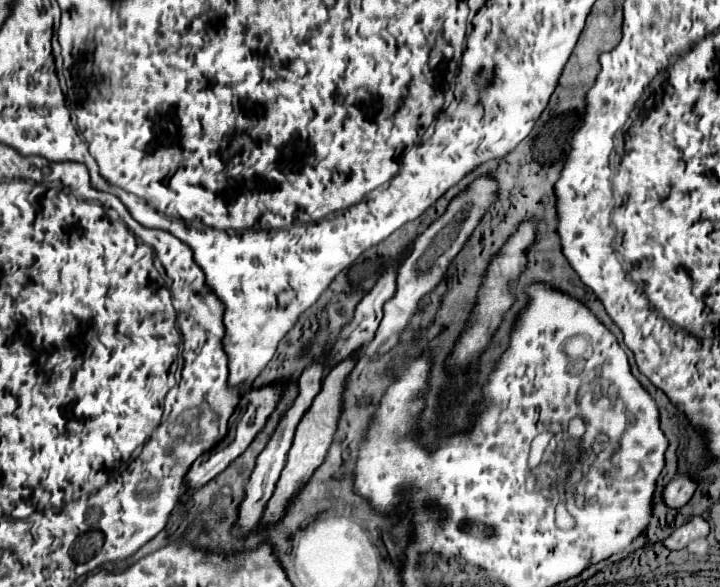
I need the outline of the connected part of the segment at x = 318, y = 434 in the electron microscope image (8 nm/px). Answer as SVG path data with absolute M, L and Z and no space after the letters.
M355 358L345 360L343 364L339 364L339 368L331 370L323 382L321 392L315 396L311 408L303 414L297 430L295 430L295 438L293 438L293 446L287 454L287 464L281 472L279 484L275 488L275 494L271 496L267 508L265 508L265 516L263 522L275 522L283 516L287 502L305 486L305 482L311 478L311 474L315 472L315 468L323 462L323 456L327 454L331 440L333 440L333 432L335 432L335 424L339 418L339 410L341 410L341 392L343 392L343 384L345 384L345 376L349 374L349 370L355 366Z

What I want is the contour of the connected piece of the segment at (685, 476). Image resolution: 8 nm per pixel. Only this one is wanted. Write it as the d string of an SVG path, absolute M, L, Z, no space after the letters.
M683 472L683 474L677 474L675 480L671 480L665 490L663 490L663 500L667 506L671 508L681 508L685 506L691 496L695 494L699 482L689 474L689 472Z

